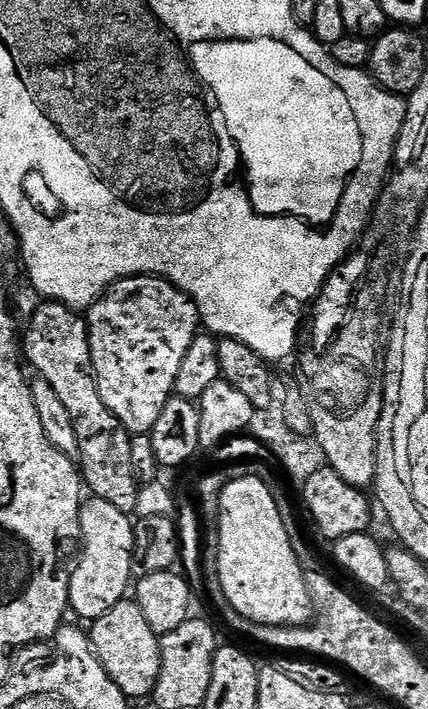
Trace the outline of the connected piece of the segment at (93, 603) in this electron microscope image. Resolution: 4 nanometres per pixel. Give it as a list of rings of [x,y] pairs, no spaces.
[[[88,498],[80,505],[80,538],[82,551],[72,569],[68,607],[85,622],[102,618],[118,602],[129,595],[133,583],[134,520],[131,515],[110,502]]]

